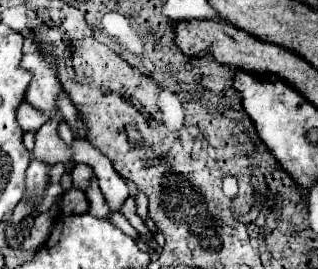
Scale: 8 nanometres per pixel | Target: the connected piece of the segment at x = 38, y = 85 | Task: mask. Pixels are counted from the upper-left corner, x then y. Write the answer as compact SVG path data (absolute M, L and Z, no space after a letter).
M39 50L33 54L25 54L23 66L33 72L33 80L25 92L25 100L31 102L43 114L49 114L51 110L57 112L55 102L63 88L59 86L55 64L51 62L51 50Z

